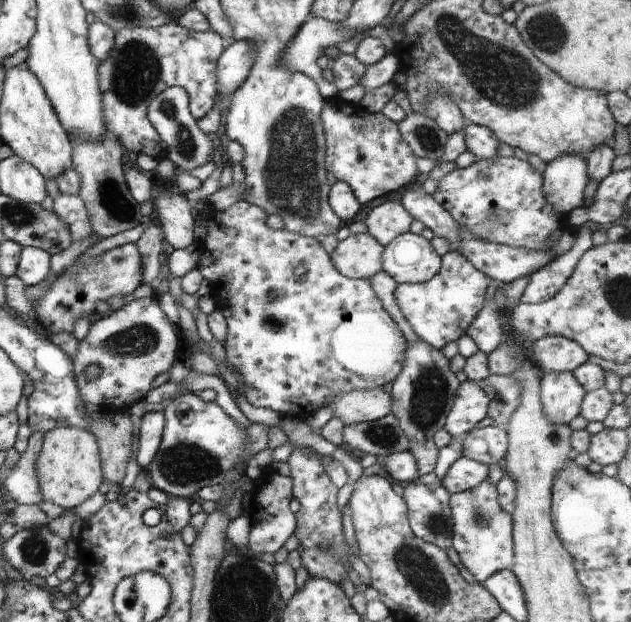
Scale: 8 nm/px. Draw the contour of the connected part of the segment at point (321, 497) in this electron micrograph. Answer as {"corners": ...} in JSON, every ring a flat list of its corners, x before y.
{"corners":[[294,448,287,461,290,469,293,488,291,495,296,499,301,509,295,513,296,529,295,537,299,541,299,557,302,567,309,572,311,577,329,579,333,583,341,585,342,578,348,576,345,565,350,563,351,557,357,557,358,551,355,542,352,547,345,541,342,527,342,511,337,505,338,489,331,483,324,465,315,459,317,455,305,448]]}

